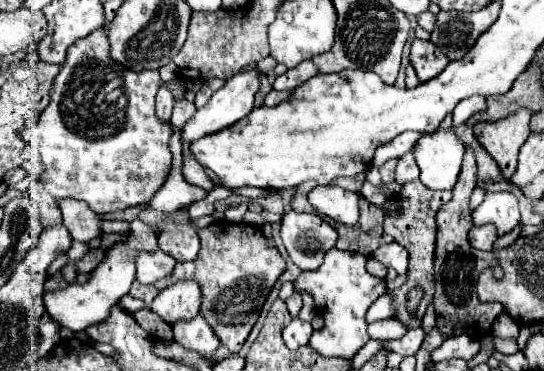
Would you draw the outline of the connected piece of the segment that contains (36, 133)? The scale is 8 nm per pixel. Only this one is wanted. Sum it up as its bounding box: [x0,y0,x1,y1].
[23,24,173,214]

